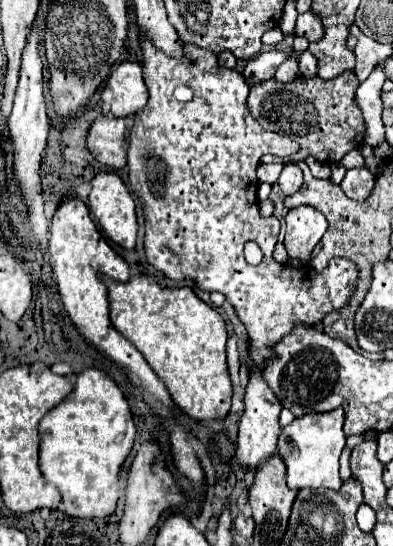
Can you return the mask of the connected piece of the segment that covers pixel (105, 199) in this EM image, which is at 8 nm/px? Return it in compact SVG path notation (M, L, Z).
M100 172L92 178L90 212L112 242L130 250L136 244L136 206L126 184L114 172Z

